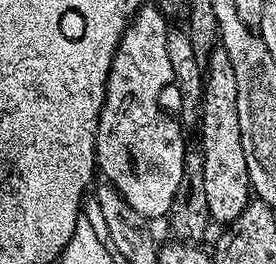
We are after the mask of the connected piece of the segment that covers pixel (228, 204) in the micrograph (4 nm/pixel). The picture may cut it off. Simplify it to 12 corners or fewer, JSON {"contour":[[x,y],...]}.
{"contour":[[222,46],[205,62],[205,202],[231,226],[253,193]]}

